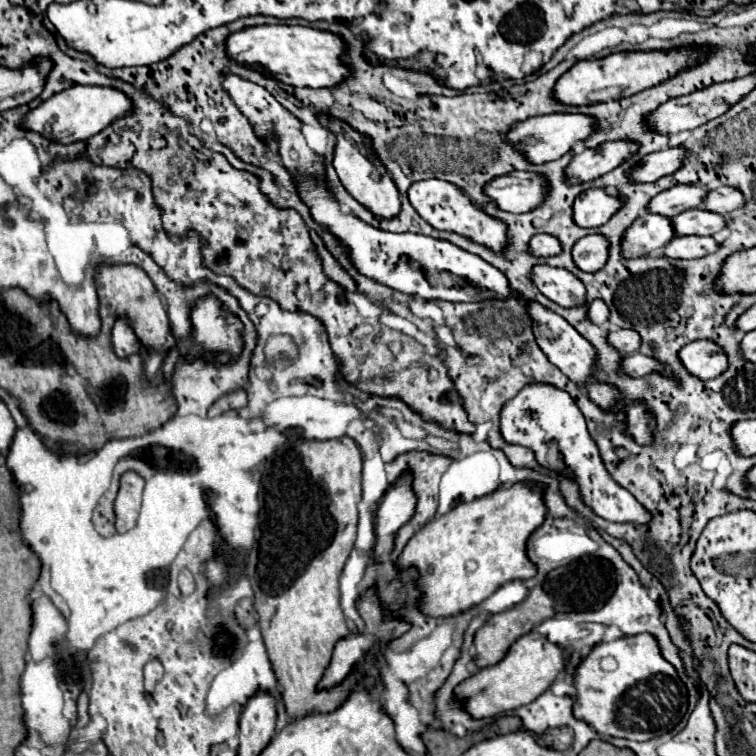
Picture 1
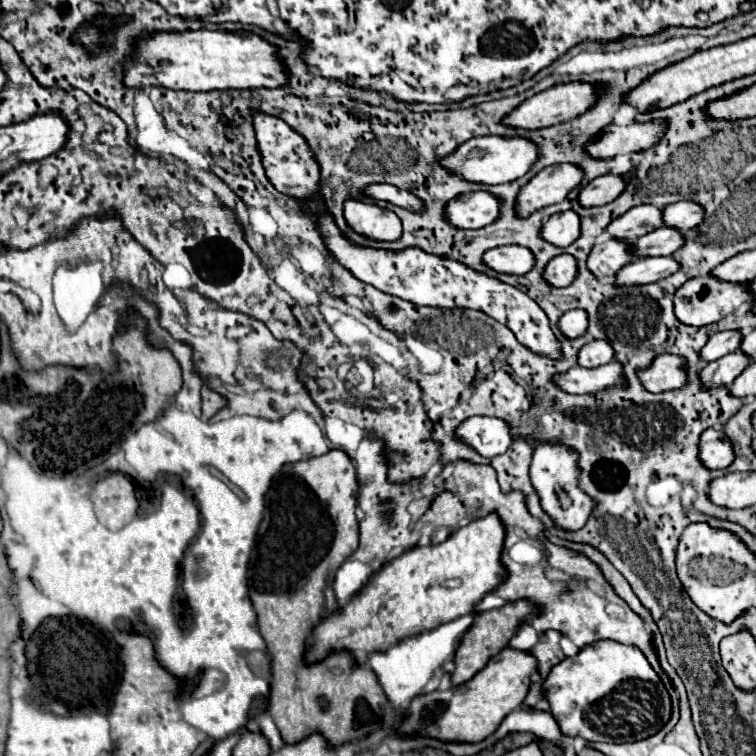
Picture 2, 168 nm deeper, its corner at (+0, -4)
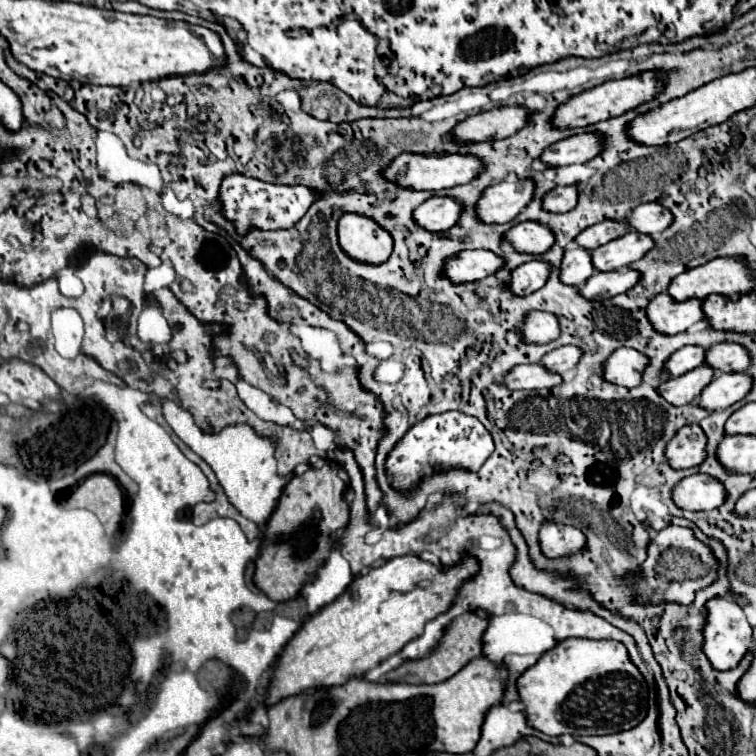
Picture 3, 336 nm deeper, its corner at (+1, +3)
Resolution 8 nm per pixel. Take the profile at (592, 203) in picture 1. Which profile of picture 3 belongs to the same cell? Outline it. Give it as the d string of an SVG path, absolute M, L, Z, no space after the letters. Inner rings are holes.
M525 221L525 223L517 223L505 235L505 241L511 243L515 251L543 255L555 245L555 233L551 233L551 227L539 221Z

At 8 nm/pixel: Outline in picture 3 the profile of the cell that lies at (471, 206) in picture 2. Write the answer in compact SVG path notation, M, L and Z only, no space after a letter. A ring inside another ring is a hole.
M431 197L413 213L415 221L427 231L447 231L459 221L465 207L453 197Z

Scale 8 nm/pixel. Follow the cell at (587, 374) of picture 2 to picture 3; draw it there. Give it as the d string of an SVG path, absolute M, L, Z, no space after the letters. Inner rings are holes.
M539 363L531 365L517 365L507 377L505 385L509 389L551 389L555 385L561 385L563 377L559 373L551 373L549 369L543 369Z

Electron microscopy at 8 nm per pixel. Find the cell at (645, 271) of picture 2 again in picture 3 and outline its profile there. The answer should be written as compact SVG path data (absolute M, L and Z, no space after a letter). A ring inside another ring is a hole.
M625 267L625 269L615 269L611 273L593 273L587 283L581 287L581 293L587 299L609 299L615 297L619 293L625 293L629 289L633 289L639 283L641 273L637 269Z

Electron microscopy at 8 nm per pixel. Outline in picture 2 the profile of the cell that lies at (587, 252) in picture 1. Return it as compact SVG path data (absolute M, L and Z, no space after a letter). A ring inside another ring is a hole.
M560 254L560 256L554 256L544 272L542 272L542 278L546 284L554 286L554 288L562 288L562 286L568 286L574 278L576 278L576 260L568 254Z

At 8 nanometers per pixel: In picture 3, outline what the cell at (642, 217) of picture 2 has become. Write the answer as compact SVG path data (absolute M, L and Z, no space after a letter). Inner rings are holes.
M615 219L615 221L601 221L597 225L587 227L579 237L577 243L583 249L597 249L615 237L623 237L623 233L629 233L627 229L627 219Z

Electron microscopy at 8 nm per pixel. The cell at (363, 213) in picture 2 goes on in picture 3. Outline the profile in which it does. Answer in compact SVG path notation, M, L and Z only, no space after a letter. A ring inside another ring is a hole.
M343 213L339 219L339 243L343 247L343 251L357 259L357 261L367 261L367 263L383 263L389 259L391 249L393 249L393 237L391 233L387 233L387 229L383 229L381 225L375 225L375 221L371 221L371 217L363 217L361 213Z

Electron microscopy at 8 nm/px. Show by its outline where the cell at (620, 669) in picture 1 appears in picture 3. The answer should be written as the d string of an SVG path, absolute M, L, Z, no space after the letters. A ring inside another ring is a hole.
M583 637L559 641L557 647L547 651L533 667L529 667L519 677L517 685L521 701L527 703L525 715L529 725L543 731L545 735L555 737L563 733L581 737L581 735L609 735L629 731L647 717L649 709L649 685L641 675L641 671L629 659L627 647L621 641L583 639Z

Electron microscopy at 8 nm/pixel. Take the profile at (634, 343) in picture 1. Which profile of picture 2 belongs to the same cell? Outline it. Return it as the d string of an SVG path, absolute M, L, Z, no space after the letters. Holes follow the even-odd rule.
M594 340L594 342L588 342L588 344L584 344L580 348L580 352L578 352L578 366L596 368L596 366L608 364L612 360L612 356L614 356L612 346L606 340Z

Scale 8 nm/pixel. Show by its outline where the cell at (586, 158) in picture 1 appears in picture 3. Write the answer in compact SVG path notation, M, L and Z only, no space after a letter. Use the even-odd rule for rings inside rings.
M517 179L513 183L501 181L485 189L483 197L477 203L479 219L485 223L509 223L513 221L533 199L535 181Z

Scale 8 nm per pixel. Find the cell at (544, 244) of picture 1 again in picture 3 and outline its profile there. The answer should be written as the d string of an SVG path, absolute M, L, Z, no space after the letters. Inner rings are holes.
M471 249L461 251L447 259L445 263L445 275L453 283L469 283L489 277L491 273L503 269L503 257L497 253L491 253L487 249Z

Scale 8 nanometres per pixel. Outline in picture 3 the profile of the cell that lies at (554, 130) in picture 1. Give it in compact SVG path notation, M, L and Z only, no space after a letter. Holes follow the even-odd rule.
M403 153L399 157L395 157L395 161L391 163L389 169L385 169L385 177L389 181L397 181L403 187L409 189L429 189L429 191L437 191L437 189L445 189L445 187L455 187L461 183L471 183L479 173L483 173L485 169L485 161L477 155L461 155L461 153L443 153L443 155L435 155L435 153Z

